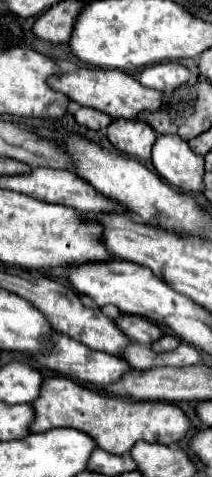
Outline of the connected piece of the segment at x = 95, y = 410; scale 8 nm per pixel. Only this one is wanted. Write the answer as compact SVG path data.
M63 375L47 377L43 381L41 395L33 401L33 409L35 409L35 421L31 427L33 433L43 433L55 427L73 427L91 435L101 449L113 455L127 455L137 441L161 443L161 445L179 443L191 429L191 419L175 403L135 401L129 397L97 393Z

